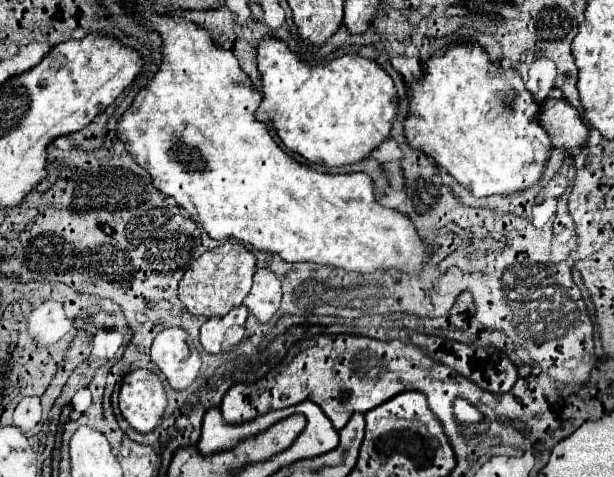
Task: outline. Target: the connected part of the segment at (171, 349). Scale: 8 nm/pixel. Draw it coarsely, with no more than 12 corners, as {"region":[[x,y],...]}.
{"region":[[181,327],[155,337],[151,359],[173,389],[187,389],[201,369]]}

